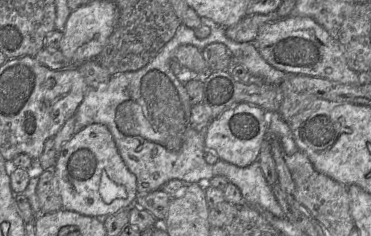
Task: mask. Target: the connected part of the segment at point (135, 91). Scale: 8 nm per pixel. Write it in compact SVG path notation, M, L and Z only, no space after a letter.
M181 23L174 37L144 67L114 74L104 86L88 89L74 115L74 130L76 133L93 123L103 124L109 129L120 156L136 177L138 195L159 190L172 179L191 184L221 175L240 189L245 204L265 209L278 218L285 218L258 160L246 167L220 159L214 164L206 162L203 132L192 127L190 98L184 84L171 69L174 53L179 46L192 45L202 51L211 43L222 43L230 50L234 63L242 65L254 77L254 81L279 85L291 75L267 63L253 42L235 42L228 38L225 28L217 24L216 27L210 28L211 32L207 38L199 39L195 36L194 29Z

